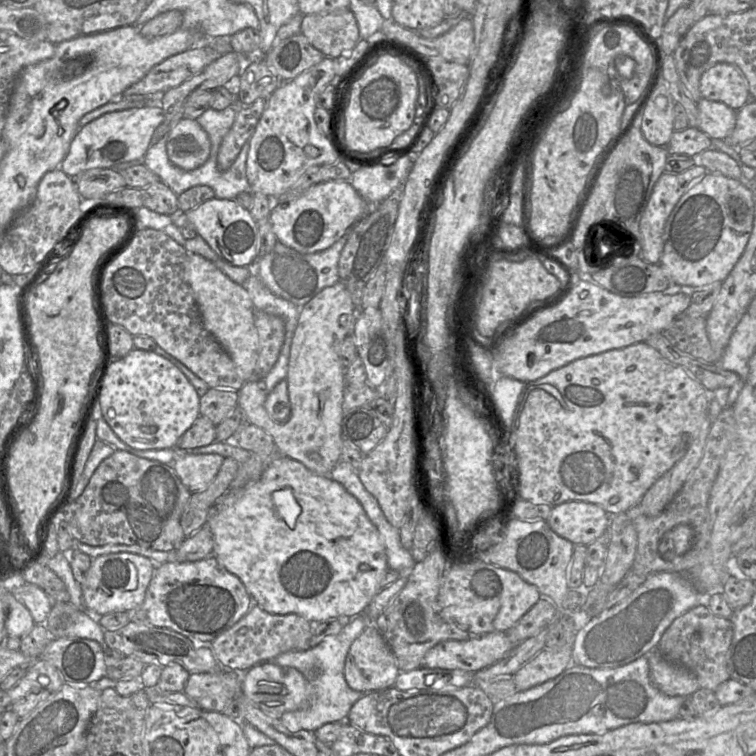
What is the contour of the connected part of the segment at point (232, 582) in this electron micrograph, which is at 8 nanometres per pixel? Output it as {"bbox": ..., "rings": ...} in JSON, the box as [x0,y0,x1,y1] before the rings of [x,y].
{"bbox":[132,555,253,645],"rings":[[[210,555],[194,562],[157,564],[142,606],[133,613],[132,621],[147,621],[168,628],[194,642],[208,645],[234,626],[253,605],[242,581]]]}

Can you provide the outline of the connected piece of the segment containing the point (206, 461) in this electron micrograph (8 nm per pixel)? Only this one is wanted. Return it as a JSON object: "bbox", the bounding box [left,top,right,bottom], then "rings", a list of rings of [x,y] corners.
{"bbox":[172,454,225,492],"rings":[[[180,454],[172,467],[181,482],[191,492],[203,492],[217,475],[225,458],[218,454]]]}

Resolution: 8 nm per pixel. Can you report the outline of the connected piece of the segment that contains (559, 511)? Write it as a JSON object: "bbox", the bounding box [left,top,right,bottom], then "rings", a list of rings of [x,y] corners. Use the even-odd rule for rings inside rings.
{"bbox":[545,501,610,546],"rings":[[[568,501],[552,507],[545,521],[560,537],[587,546],[607,532],[610,515],[598,505]]]}

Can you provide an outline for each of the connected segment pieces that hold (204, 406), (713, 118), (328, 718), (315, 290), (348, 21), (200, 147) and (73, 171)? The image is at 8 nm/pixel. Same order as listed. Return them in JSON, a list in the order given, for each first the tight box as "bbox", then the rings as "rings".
[{"bbox":[200,389,238,425],"rings":[[[209,389],[200,397],[200,416],[207,417],[214,425],[220,424],[237,407],[238,391]]]},{"bbox":[697,98,736,140],"rings":[[[701,98],[697,102],[698,128],[712,140],[726,140],[732,133],[736,112],[722,102]]]},{"bbox":[273,612,369,732],"rings":[[[364,612],[351,618],[343,629],[324,638],[318,645],[303,651],[289,651],[278,655],[273,661],[283,667],[300,671],[313,685],[313,699],[303,709],[286,712],[279,719],[292,732],[301,730],[315,732],[326,723],[339,723],[347,720],[352,706],[364,693],[352,690],[344,676],[345,660],[353,641],[369,626]]]},{"bbox":[252,227,353,307],"rings":[[[353,227],[330,247],[315,253],[301,253],[277,241],[272,251],[259,256],[252,264],[253,272],[275,295],[303,307],[324,288],[339,281],[338,261]]]},{"bbox":[301,9,360,58],"rings":[[[349,9],[303,15],[301,34],[329,58],[352,50],[360,40],[356,18]]]},{"bbox":[167,118,211,170],"rings":[[[182,118],[167,134],[169,160],[183,170],[193,170],[210,157],[211,141],[196,119]]]},{"bbox":[59,106,164,177],"rings":[[[144,106],[104,114],[83,127],[73,137],[59,167],[70,177],[95,168],[111,168],[132,160],[143,160],[156,128],[164,121],[161,107]]]}]

